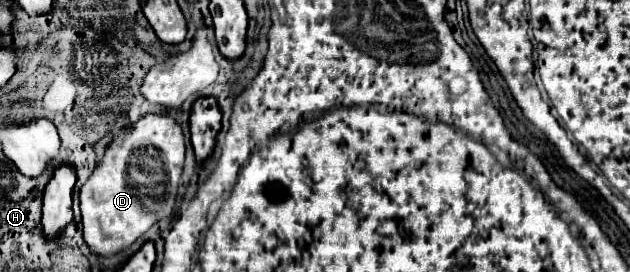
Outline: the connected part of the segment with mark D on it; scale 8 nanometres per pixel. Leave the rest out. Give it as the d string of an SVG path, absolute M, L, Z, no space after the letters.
M148 114L116 136L94 174L80 188L84 242L94 256L116 256L130 248L176 206L184 166L184 134L168 116Z

